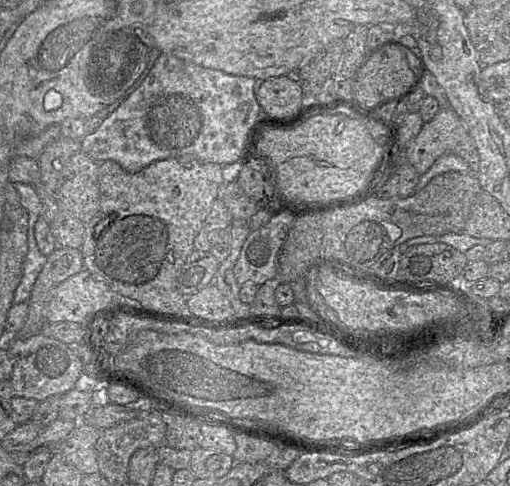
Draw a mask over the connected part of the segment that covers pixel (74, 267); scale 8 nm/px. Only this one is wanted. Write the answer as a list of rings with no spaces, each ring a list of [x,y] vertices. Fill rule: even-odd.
[[[57,247],[38,275],[30,298],[29,311],[23,328],[16,338],[25,340],[41,332],[46,321],[48,302],[59,284],[84,269],[81,248]]]

